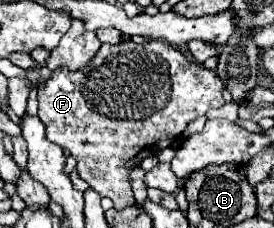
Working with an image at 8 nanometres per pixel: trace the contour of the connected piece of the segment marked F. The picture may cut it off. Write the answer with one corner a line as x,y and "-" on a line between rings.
121,41
117,45
101,45
97,57
77,73
69,69
55,69
51,79
39,87
39,119
47,127
49,141
61,145
77,159
77,173
89,183
101,197
109,197
115,209
135,205
129,173
135,165
141,165
145,157
157,155
161,149
171,147
181,137
189,121
205,115
211,107
221,107
223,81
215,71
203,65
191,63
163,41
145,41
141,45
133,41

